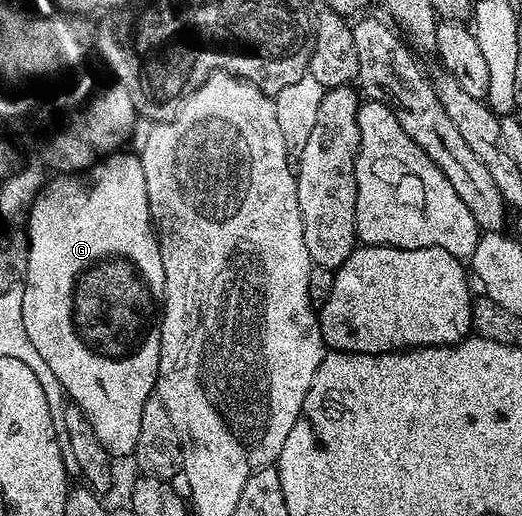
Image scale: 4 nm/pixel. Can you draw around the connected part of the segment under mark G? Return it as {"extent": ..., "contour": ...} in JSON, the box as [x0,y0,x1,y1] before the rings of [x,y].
{"extent":[22,150,166,457],"contour":[[[126,150],[110,154],[101,162],[95,163],[89,170],[81,174],[62,174],[59,180],[45,185],[34,197],[28,209],[30,221],[24,224],[26,237],[30,240],[28,250],[28,266],[26,278],[22,284],[24,290],[24,328],[36,351],[48,362],[50,369],[62,383],[65,395],[73,403],[84,410],[88,422],[92,422],[92,430],[96,430],[96,438],[106,447],[111,457],[129,457],[140,438],[140,418],[144,414],[144,406],[152,399],[158,383],[158,367],[160,366],[160,346],[162,345],[162,322],[160,305],[166,295],[164,282],[164,262],[160,258],[160,246],[154,230],[154,222],[150,218],[150,202],[144,180],[144,166],[137,155],[129,156]]]}

